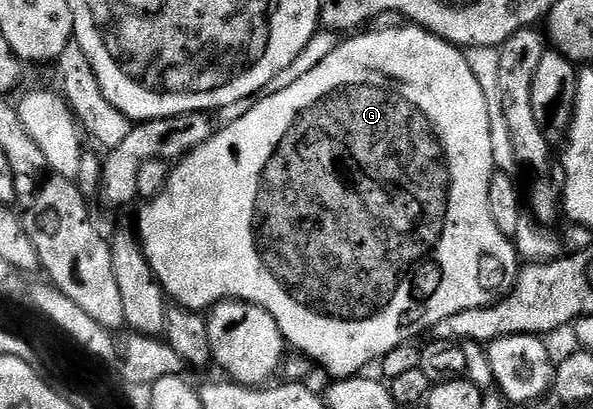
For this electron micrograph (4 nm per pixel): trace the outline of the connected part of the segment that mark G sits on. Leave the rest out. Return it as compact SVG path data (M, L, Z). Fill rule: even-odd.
M400 25L371 30L367 29L362 33L355 33L344 38L339 46L333 49L333 53L329 53L329 57L325 57L325 61L321 61L321 65L317 65L317 69L312 69L311 72L305 73L305 77L293 81L293 85L289 85L289 89L264 94L262 98L255 101L260 101L260 103L252 102L250 104L252 107L240 119L233 120L228 127L220 126L211 139L205 141L205 145L193 149L178 160L172 166L171 175L167 178L163 192L144 206L147 208L140 213L139 227L137 226L139 241L143 244L143 252L153 269L155 280L159 282L164 295L172 304L200 313L206 312L216 303L221 303L225 299L237 299L241 303L257 305L268 311L273 317L273 321L277 321L277 329L281 329L284 340L290 346L292 343L299 350L296 352L300 356L310 359L312 364L319 366L320 363L335 379L350 379L360 374L364 369L367 369L363 367L369 366L374 359L375 362L382 360L384 355L397 349L401 344L418 340L417 337L422 331L430 332L437 325L437 321L445 321L445 317L453 317L453 313L461 313L465 309L491 306L504 294L505 288L510 289L515 286L515 278L519 276L521 266L514 242L505 233L501 233L501 229L497 229L497 225L493 222L493 213L489 213L489 185L491 179L497 174L497 168L493 161L493 137L489 133L489 105L485 101L485 93L481 93L481 85L477 85L477 77L473 77L473 69L467 63L466 54L453 44L447 43L435 35L430 35L422 27Z

